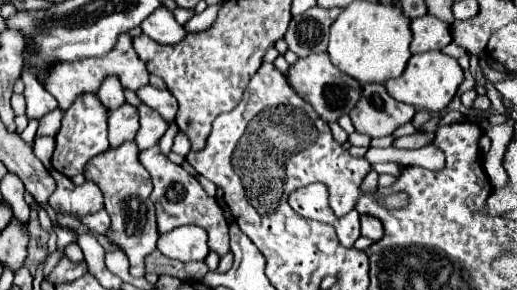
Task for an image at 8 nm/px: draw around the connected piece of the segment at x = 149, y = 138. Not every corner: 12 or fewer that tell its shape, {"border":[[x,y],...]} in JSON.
{"border":[[138,105],[140,151],[158,145],[168,123],[148,105]]}

